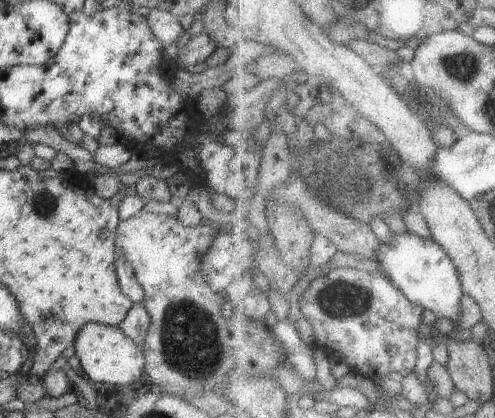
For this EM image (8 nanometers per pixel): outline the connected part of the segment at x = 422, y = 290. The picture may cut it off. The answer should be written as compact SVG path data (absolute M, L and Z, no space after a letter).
M409 231L401 234L393 232L388 242L384 243L382 240L380 242L382 242L382 246L380 246L378 254L374 256L374 260L380 262L382 270L386 271L400 288L403 288L404 294L410 300L431 310L438 318L448 318L448 320L454 320L454 322L458 322L462 318L465 294L463 280L456 261L452 260L444 245L434 238L424 238L420 234L414 234L414 232Z

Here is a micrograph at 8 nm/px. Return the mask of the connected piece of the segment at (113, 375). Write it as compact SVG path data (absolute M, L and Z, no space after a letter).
M96 322L84 324L76 334L73 346L80 360L80 368L92 384L104 382L120 388L130 386L136 380L140 381L140 376L144 374L145 360L142 348L136 346L136 342L132 342L118 327Z

